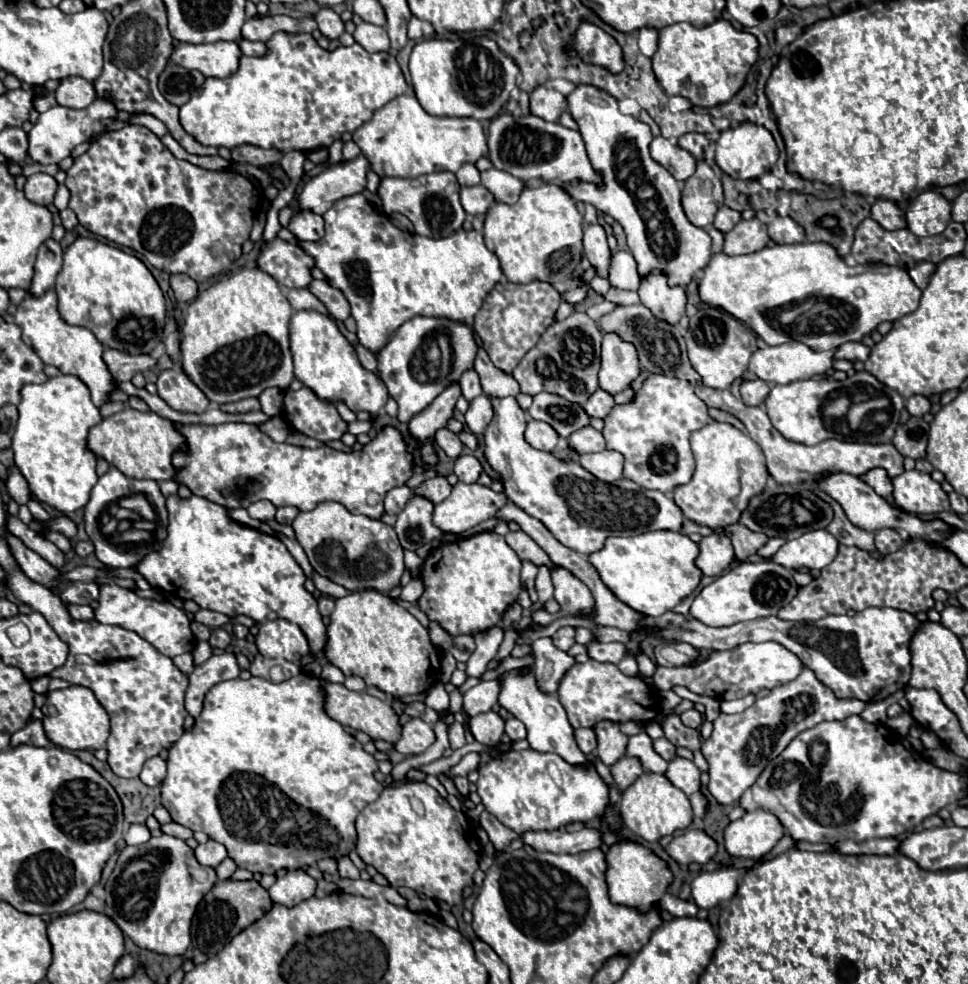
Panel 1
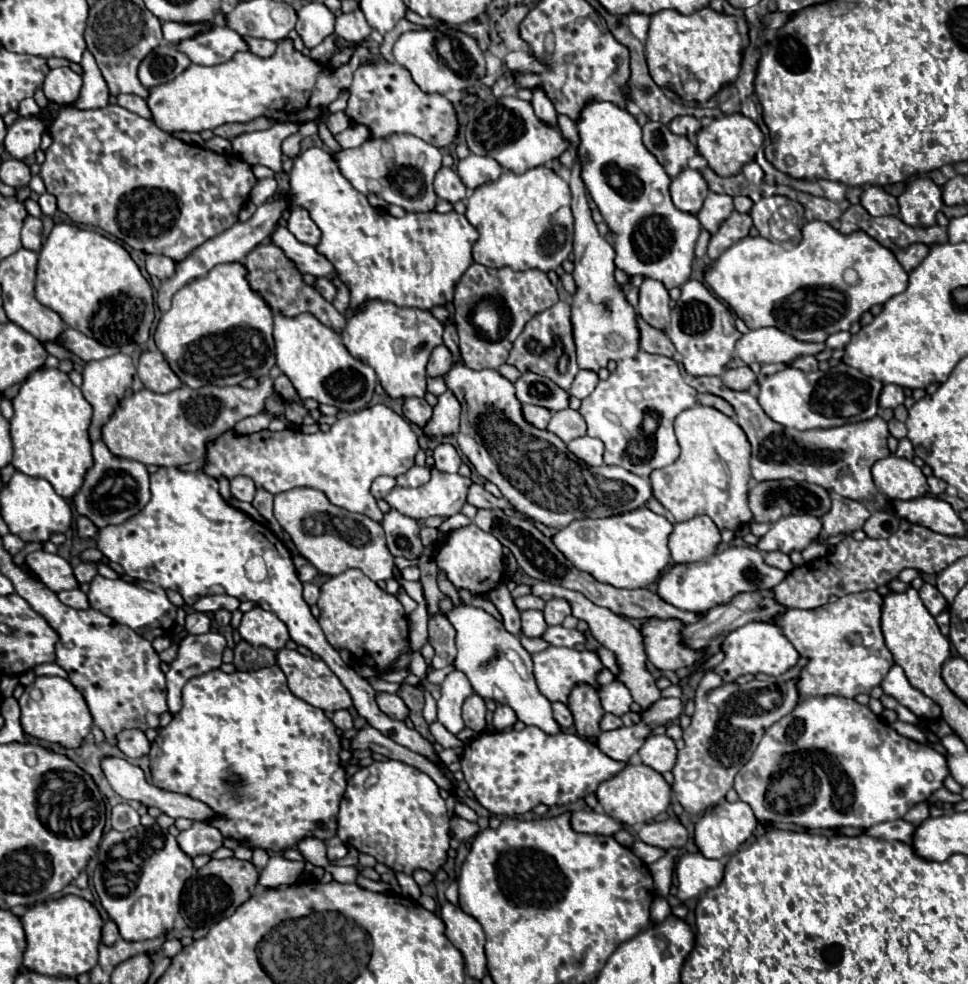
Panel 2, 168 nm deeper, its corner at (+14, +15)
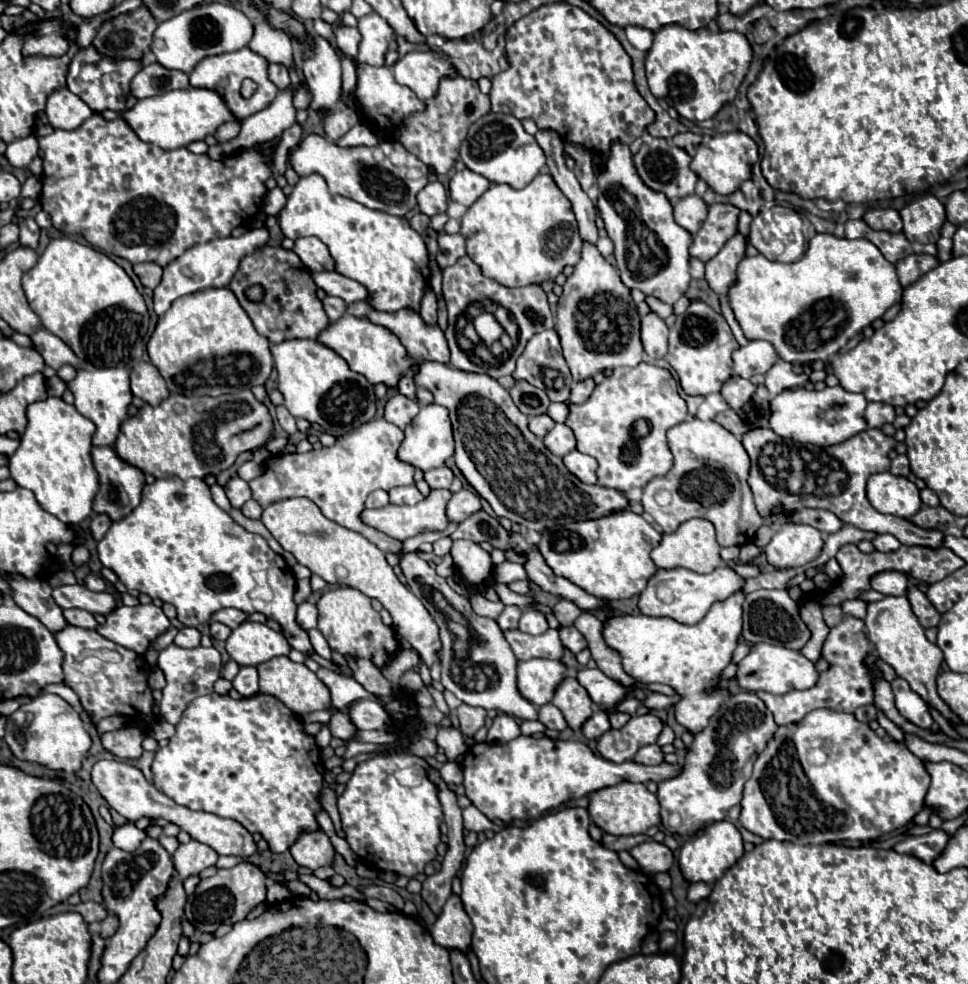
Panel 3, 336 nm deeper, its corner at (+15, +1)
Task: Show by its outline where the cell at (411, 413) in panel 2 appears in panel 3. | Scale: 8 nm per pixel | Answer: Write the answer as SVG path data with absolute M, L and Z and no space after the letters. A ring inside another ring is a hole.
M393 394L385 404L385 420L399 426L401 430L417 416L417 412L419 406L403 394Z

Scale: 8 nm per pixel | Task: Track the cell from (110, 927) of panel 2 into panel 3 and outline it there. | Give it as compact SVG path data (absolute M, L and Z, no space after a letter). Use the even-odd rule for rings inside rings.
M109 914L109 916L101 922L101 932L99 932L99 934L101 934L101 938L107 940L107 938L111 938L115 932L117 932L117 918L115 918L113 914Z

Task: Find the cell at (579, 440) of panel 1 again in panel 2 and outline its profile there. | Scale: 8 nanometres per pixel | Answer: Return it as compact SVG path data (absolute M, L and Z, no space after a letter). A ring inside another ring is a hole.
M566 408L566 410L560 410L560 412L552 414L548 430L568 444L570 440L586 434L586 422L576 410Z

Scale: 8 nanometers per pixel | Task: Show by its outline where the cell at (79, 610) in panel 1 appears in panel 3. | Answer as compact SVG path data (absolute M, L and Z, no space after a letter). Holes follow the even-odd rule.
M69 608L69 610L63 610L63 616L69 624L73 626L79 626L79 628L95 628L97 626L97 620L91 612L87 610L79 610L79 608Z

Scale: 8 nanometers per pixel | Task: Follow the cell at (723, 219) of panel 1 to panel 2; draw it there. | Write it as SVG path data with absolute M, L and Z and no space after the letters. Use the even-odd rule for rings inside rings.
M708 192L702 210L696 214L702 228L708 230L710 234L718 232L720 224L732 214L734 204L732 204L732 196L726 194L716 194L716 192Z

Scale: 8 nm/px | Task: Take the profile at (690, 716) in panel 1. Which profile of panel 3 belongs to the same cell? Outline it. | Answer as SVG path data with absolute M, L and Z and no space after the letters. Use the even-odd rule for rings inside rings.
M655 714L633 716L621 730L609 730L609 734L603 734L597 740L597 750L609 762L627 762L639 748L655 744L663 726L665 724Z

